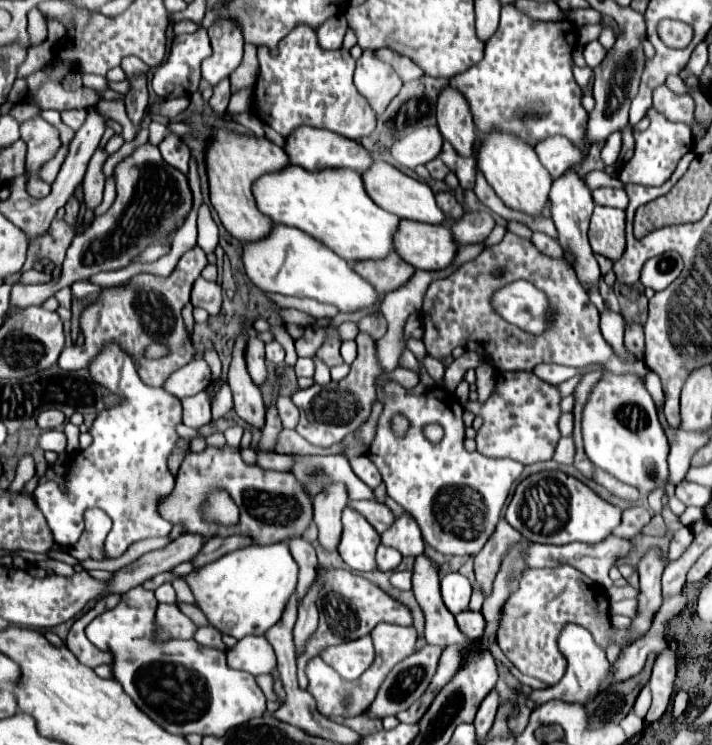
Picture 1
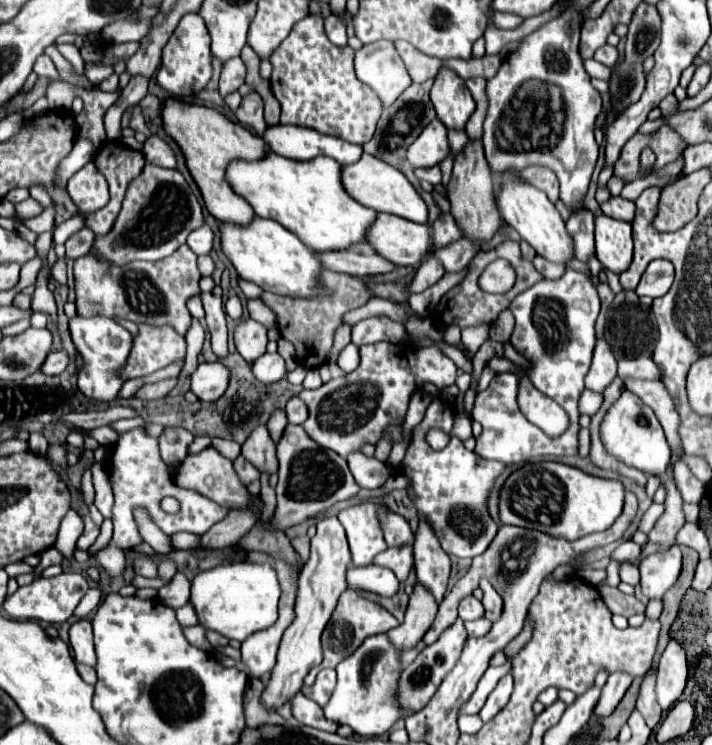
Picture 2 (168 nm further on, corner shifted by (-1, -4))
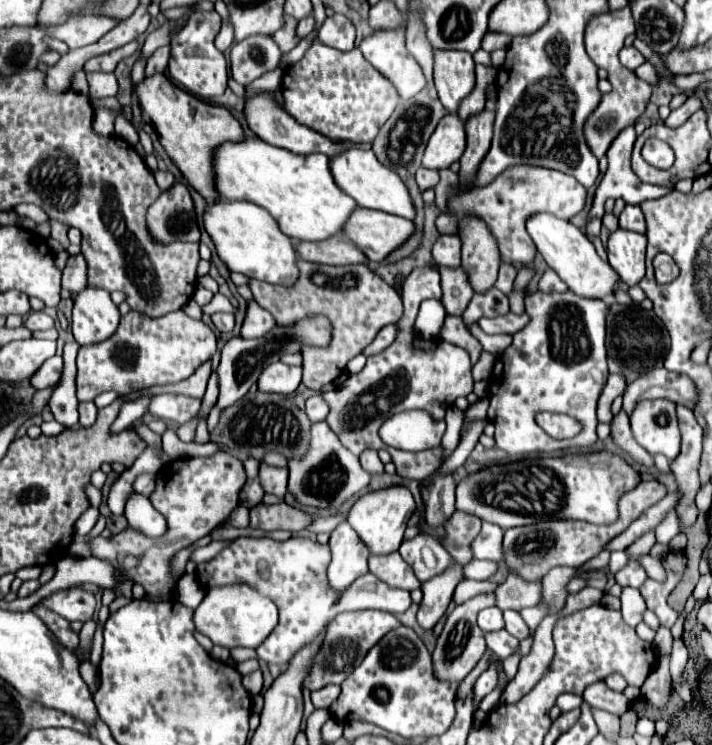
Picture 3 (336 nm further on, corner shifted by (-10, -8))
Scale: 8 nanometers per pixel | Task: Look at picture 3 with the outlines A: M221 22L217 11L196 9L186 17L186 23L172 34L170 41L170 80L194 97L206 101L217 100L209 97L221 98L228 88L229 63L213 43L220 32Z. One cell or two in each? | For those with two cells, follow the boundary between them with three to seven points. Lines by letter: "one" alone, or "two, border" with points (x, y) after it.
A: one

